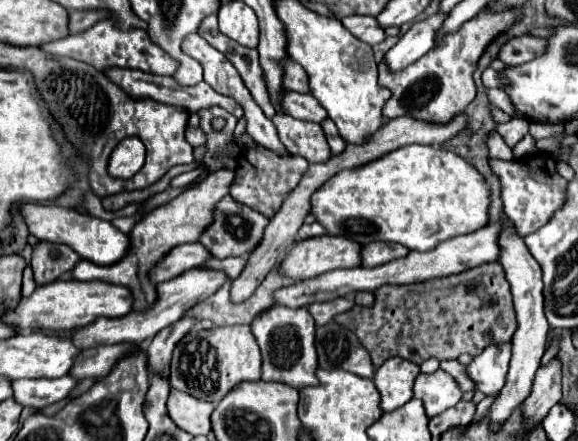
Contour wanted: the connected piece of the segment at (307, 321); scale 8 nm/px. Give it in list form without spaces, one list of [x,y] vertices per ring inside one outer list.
[[[273,305],[253,319],[251,331],[263,355],[263,375],[261,375],[263,381],[279,381],[295,389],[303,389],[303,387],[317,383],[317,377],[315,377],[315,369],[317,369],[315,321],[305,307],[291,309],[285,305]]]

